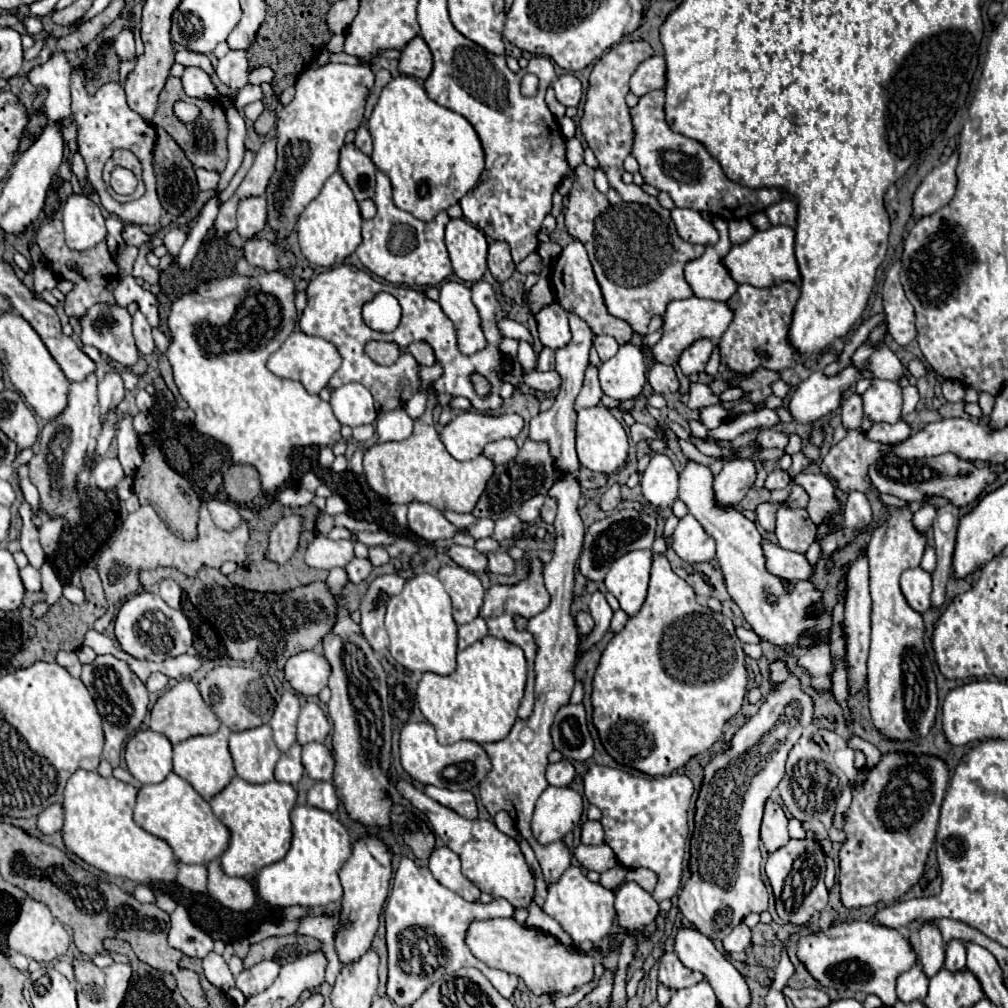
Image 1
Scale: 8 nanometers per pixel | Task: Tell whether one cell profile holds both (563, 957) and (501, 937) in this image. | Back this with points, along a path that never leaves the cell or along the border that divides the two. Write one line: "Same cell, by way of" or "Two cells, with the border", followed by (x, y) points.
Same cell, by way of (530, 948)

